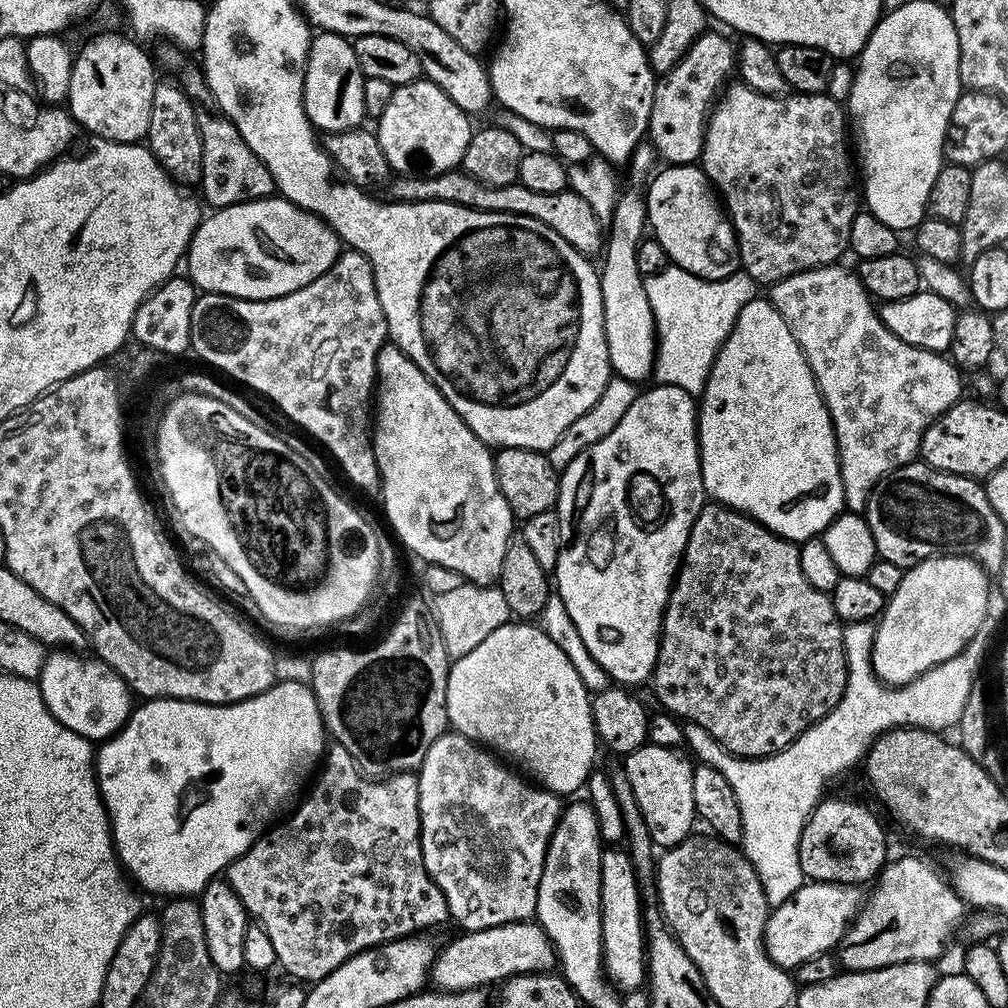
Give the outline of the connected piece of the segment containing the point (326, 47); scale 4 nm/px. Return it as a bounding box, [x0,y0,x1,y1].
[304,31,365,133]

